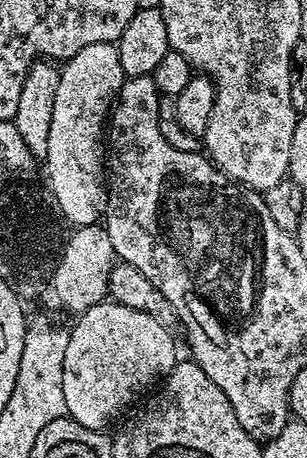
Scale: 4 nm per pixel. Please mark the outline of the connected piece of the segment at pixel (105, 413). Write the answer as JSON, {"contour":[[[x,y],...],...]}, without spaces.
{"contour":[[[105,299],[99,305],[85,309],[75,321],[76,326],[71,326],[68,334],[66,359],[62,359],[62,395],[66,395],[67,416],[82,423],[82,427],[104,431],[127,405],[141,400],[140,393],[147,394],[176,366],[176,345],[168,334],[169,326],[142,311],[122,307],[111,299]]]}

